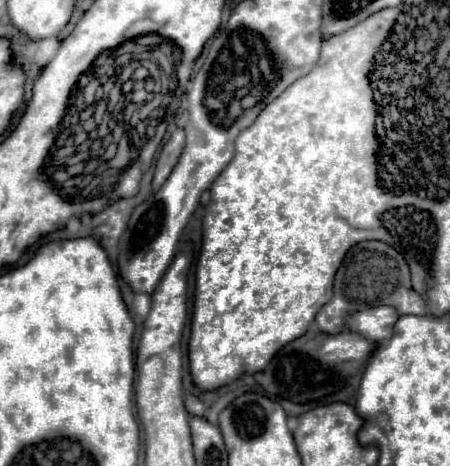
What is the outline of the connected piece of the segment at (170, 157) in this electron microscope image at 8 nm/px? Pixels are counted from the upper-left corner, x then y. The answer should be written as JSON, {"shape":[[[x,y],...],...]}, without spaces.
{"shape":[[[175,128],[169,142],[163,146],[159,160],[157,160],[157,168],[155,168],[155,176],[153,176],[153,190],[157,192],[161,188],[161,184],[167,180],[167,176],[171,174],[173,166],[177,164],[181,152],[185,146],[185,130],[183,128]]]}

